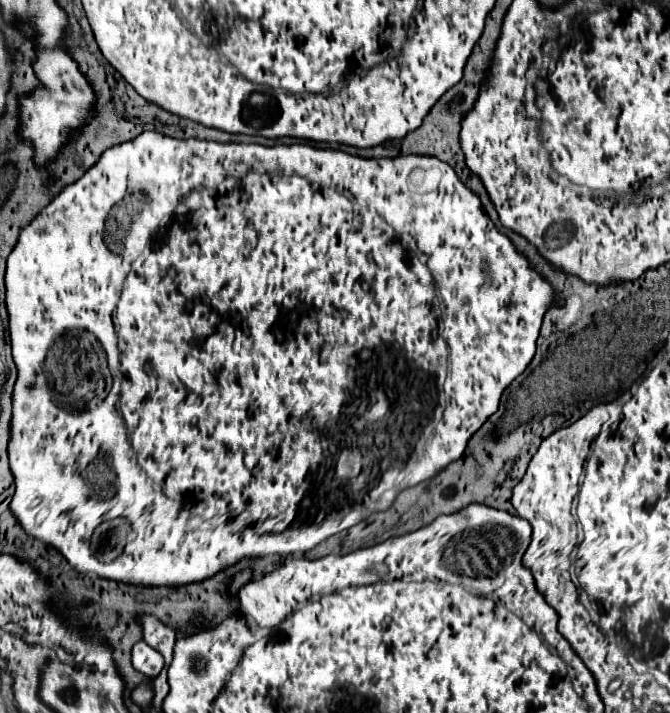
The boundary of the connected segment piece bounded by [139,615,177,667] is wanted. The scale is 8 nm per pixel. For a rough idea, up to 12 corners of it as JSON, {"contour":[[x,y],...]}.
{"contour":[[143,615],[143,641],[165,657],[169,667],[177,633],[153,615]]}

